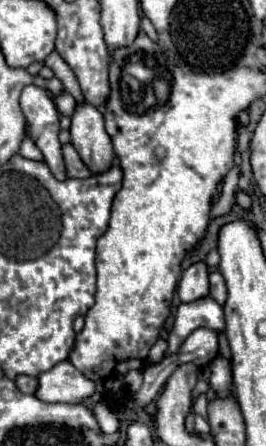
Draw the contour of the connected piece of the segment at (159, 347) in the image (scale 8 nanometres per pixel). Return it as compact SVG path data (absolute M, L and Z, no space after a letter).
M160 337L150 350L149 361L153 363L159 363L162 361L165 357L167 346L167 342Z

